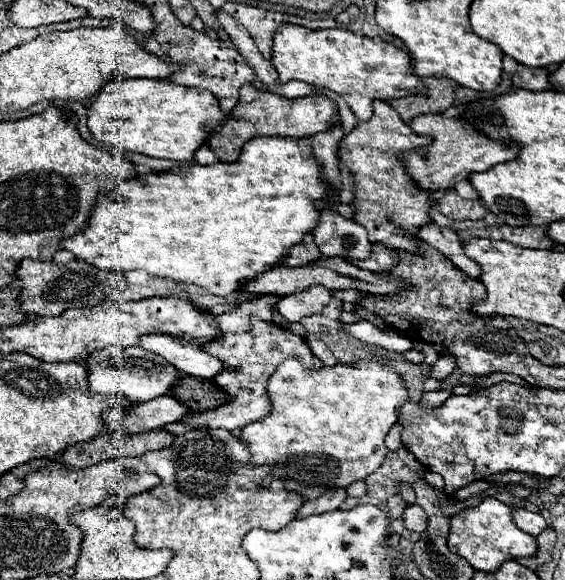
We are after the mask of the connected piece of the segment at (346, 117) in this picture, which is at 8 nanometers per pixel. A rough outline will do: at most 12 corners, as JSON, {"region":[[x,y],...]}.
{"region":[[325,88],[322,94],[337,103],[345,135],[358,120],[341,95]]}

